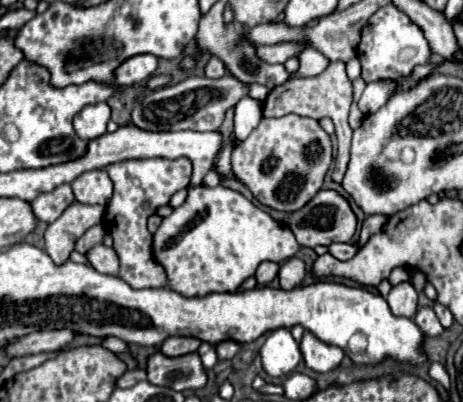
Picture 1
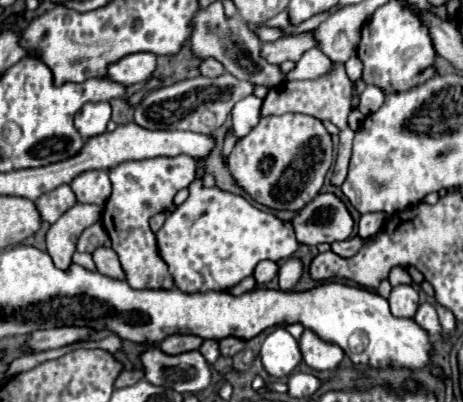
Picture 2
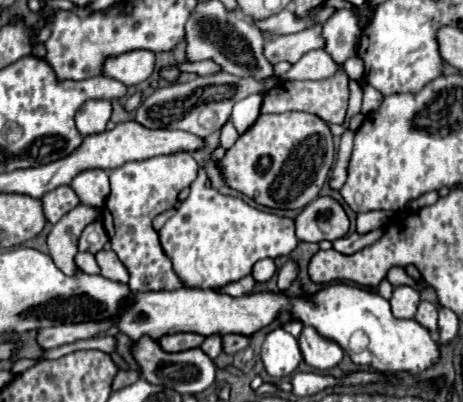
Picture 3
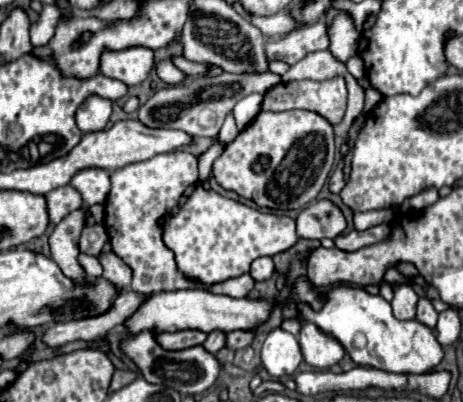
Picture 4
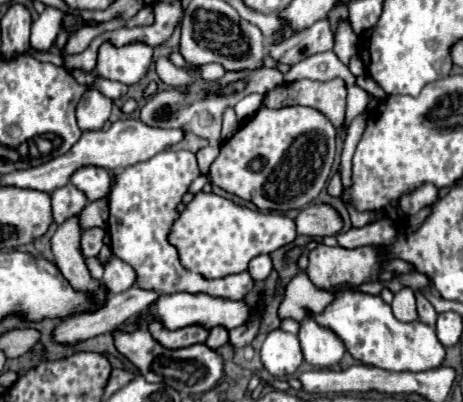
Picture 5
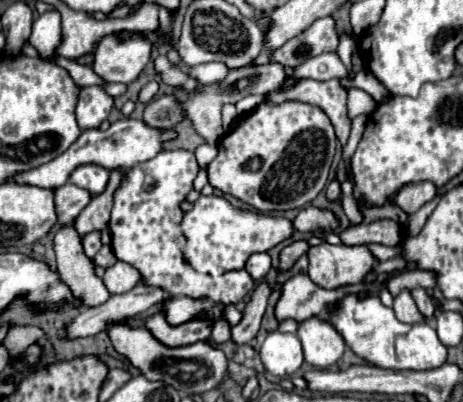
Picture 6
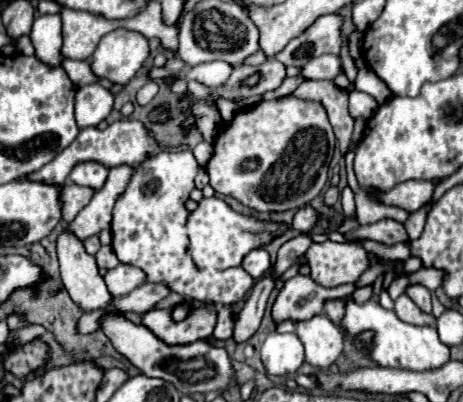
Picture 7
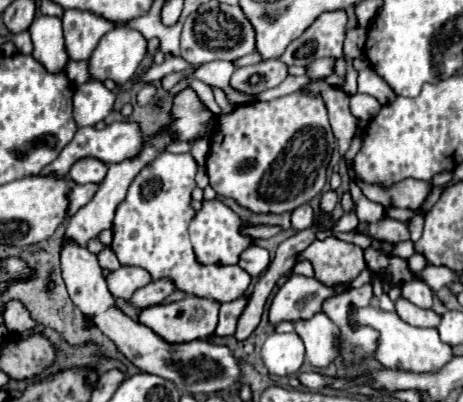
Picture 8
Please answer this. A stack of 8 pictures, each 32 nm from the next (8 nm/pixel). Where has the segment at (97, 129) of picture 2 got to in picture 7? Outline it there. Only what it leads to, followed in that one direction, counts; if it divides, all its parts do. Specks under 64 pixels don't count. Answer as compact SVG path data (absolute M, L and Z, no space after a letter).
M98 84L82 86L76 94L76 122L80 128L98 126L110 114L114 96Z

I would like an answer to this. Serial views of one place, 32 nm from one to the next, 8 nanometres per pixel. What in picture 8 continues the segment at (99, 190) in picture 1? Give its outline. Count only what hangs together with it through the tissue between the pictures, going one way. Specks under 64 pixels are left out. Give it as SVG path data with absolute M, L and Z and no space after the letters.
M80 160L80 164L74 164L70 170L70 178L76 184L102 184L106 178L108 168L100 164L100 160Z

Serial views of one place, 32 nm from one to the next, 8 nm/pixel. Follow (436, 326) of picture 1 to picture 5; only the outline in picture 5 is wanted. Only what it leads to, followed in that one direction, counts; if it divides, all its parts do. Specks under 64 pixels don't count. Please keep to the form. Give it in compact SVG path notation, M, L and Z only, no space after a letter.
M416 292L416 300L418 300L420 322L424 322L424 324L428 324L428 326L434 326L434 324L436 324L436 318L438 318L434 306L432 306L432 304L428 302L428 298L426 298L424 294L420 294L420 292Z

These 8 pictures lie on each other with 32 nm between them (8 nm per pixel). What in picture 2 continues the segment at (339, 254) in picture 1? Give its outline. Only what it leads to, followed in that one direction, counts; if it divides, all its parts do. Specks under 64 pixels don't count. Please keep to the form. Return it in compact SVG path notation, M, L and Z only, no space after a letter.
M354 236L354 238L344 240L344 242L334 242L334 244L330 246L330 250L332 250L336 256L340 256L340 258L352 258L366 242L368 242L368 240L362 240L362 238L358 238L358 236Z

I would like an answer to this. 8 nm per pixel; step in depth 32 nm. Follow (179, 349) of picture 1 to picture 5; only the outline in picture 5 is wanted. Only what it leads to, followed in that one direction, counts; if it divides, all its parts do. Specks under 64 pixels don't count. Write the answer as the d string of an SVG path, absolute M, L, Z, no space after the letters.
M152 324L152 328L148 330L164 348L170 348L170 350L202 344L208 338L208 332L204 332L204 328L180 328L176 332L168 332L166 328L160 328L160 324Z

